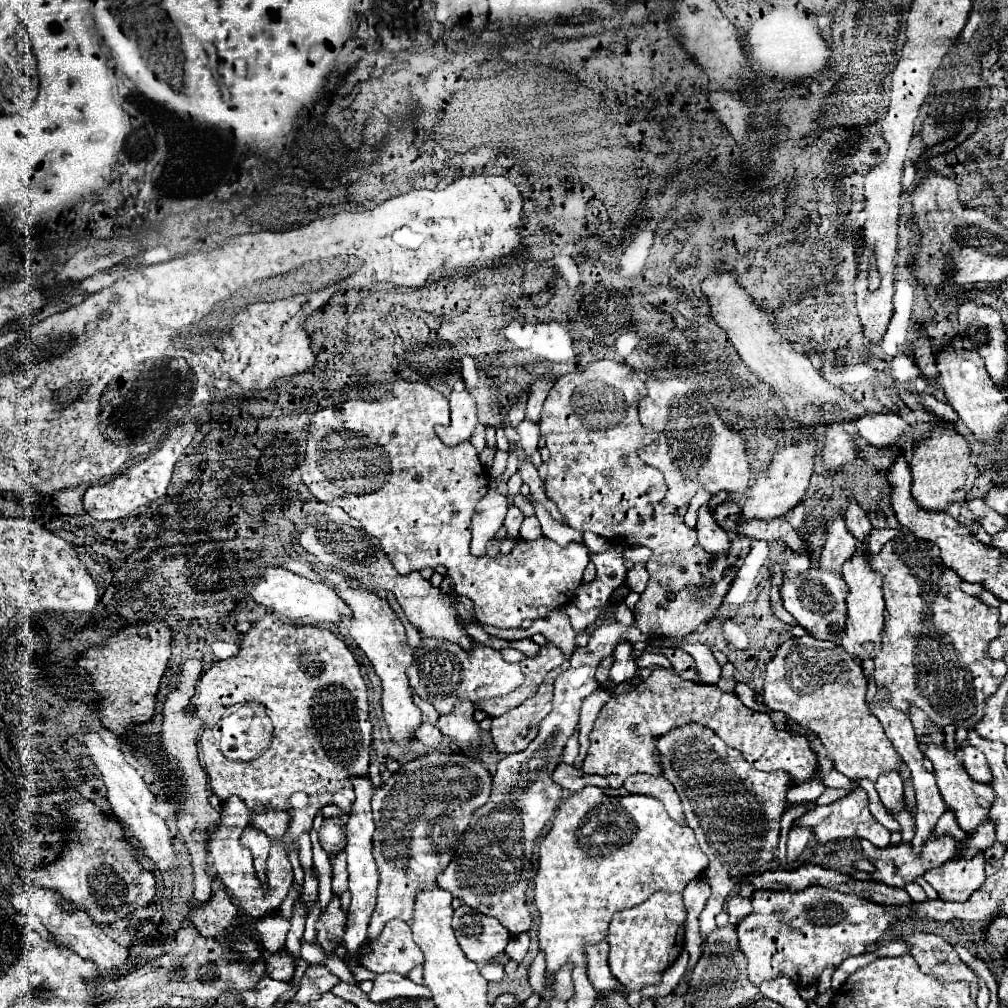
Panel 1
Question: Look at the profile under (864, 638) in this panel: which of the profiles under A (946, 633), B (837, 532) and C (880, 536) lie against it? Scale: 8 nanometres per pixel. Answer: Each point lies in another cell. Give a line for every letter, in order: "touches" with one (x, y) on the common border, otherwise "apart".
A: touches (882, 582)
B: touches (849, 557)
C: touches (867, 549)

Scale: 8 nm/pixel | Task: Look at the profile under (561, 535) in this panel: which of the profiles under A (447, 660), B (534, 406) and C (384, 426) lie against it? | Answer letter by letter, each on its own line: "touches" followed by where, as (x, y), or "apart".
A: apart
B: apart
C: touches (559, 543)

